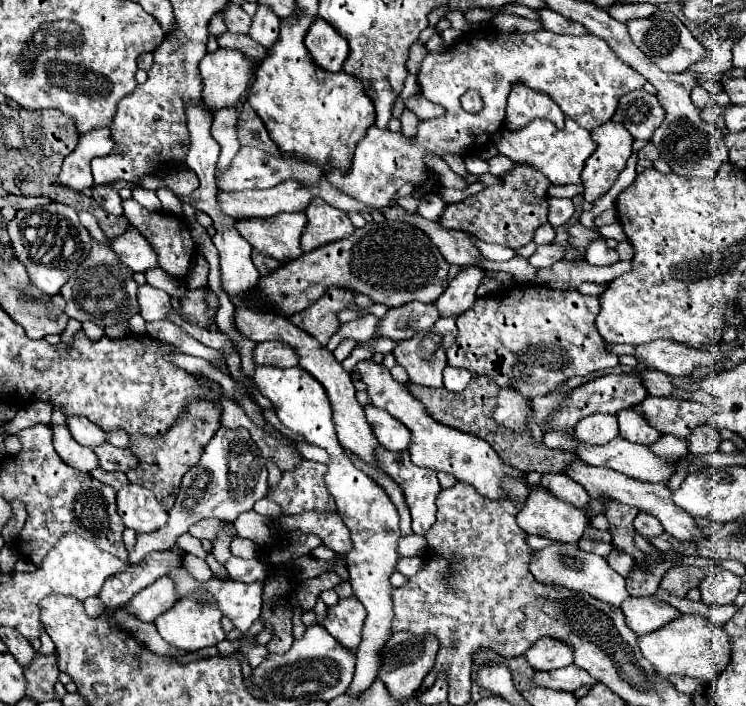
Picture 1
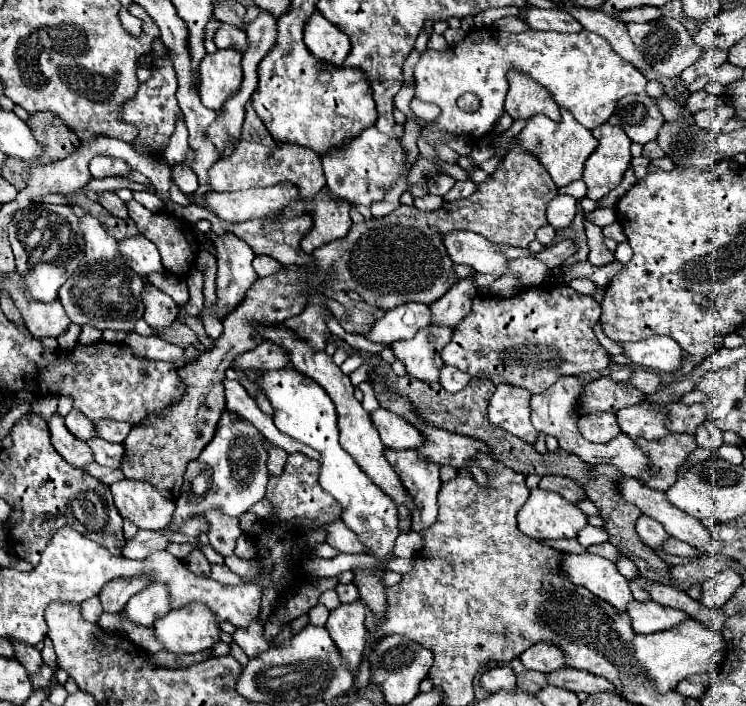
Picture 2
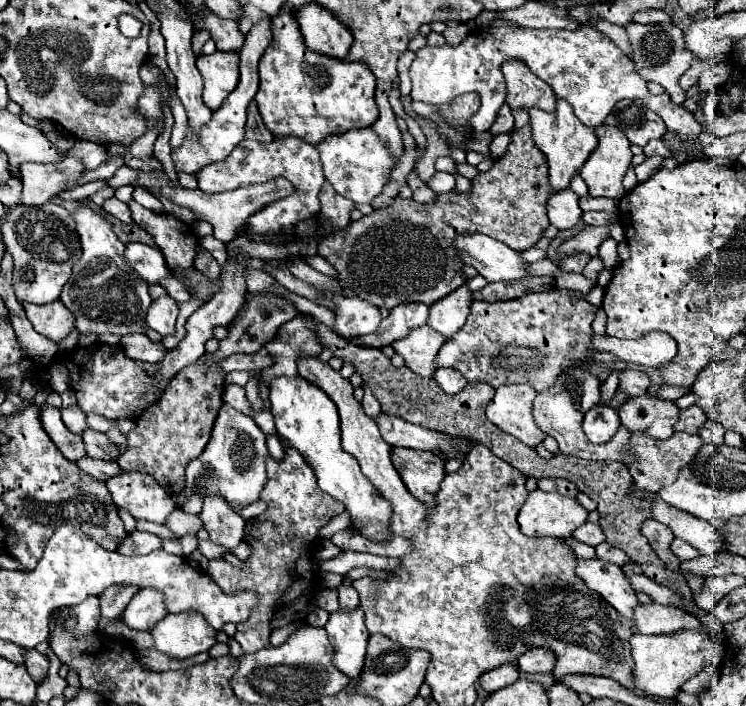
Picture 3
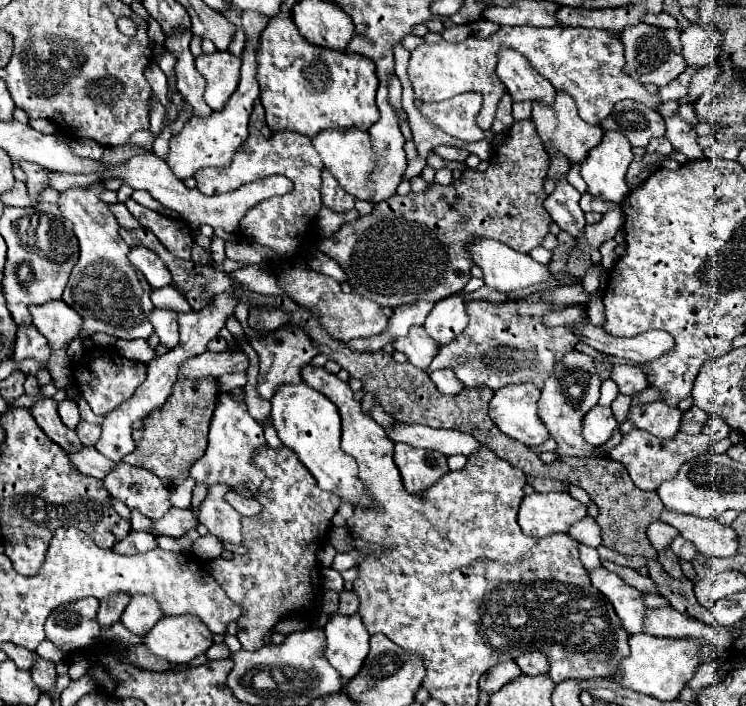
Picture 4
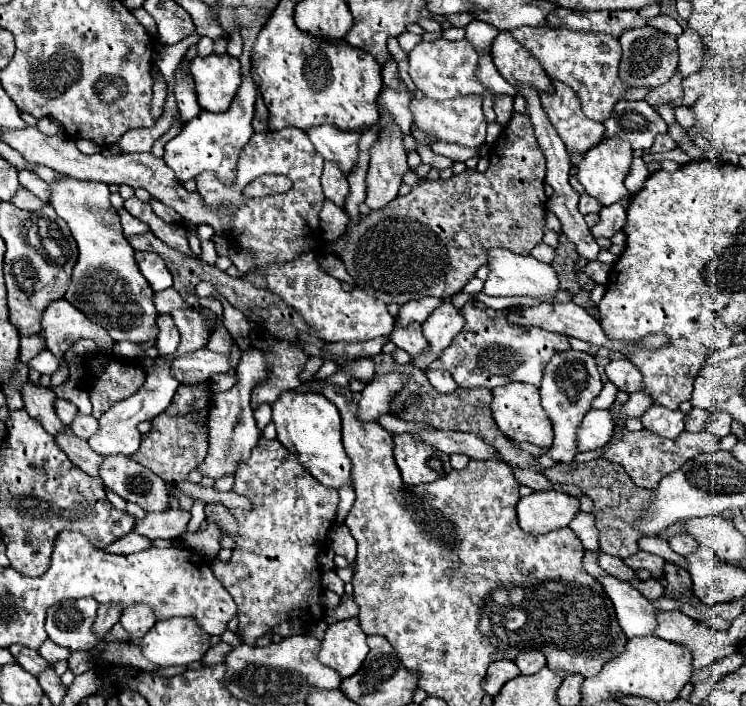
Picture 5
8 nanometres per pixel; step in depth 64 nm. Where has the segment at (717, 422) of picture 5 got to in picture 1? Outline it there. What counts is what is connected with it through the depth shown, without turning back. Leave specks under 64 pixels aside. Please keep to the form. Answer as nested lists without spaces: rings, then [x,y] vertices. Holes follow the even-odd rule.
[[[702,424],[696,430],[692,430],[688,440],[690,440],[690,454],[710,454],[718,450],[722,442],[720,432],[710,424]]]

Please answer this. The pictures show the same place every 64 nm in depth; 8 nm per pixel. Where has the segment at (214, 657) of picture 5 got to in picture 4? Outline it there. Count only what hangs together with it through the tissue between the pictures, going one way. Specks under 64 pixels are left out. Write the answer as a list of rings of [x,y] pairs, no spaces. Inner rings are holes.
[[[222,642],[222,644],[214,644],[208,652],[206,652],[206,658],[208,660],[224,660],[224,658],[230,658],[230,650],[228,646]]]

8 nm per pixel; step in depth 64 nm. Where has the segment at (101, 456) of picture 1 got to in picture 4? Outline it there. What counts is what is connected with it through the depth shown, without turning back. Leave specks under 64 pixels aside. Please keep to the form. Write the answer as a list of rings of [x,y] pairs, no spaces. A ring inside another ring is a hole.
[[[82,420],[82,422],[76,426],[76,434],[78,434],[78,438],[82,440],[84,446],[94,446],[94,442],[100,438],[100,426]]]

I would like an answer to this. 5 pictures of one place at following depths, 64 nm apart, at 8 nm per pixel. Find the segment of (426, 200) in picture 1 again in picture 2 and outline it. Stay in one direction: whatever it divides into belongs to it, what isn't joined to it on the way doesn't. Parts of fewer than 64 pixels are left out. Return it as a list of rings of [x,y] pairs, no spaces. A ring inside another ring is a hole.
[[[424,194],[424,196],[418,196],[414,198],[414,206],[420,208],[420,210],[436,210],[442,206],[442,196],[434,196],[434,194]]]

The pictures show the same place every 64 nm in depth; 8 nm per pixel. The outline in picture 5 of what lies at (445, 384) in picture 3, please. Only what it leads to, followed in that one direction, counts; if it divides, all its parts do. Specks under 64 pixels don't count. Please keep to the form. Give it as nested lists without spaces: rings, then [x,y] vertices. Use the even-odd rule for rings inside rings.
[[[428,370],[426,376],[428,376],[430,384],[432,384],[438,392],[442,392],[442,394],[452,392],[452,390],[458,388],[458,384],[454,382],[454,378],[452,378],[450,372],[446,372],[446,370]]]

